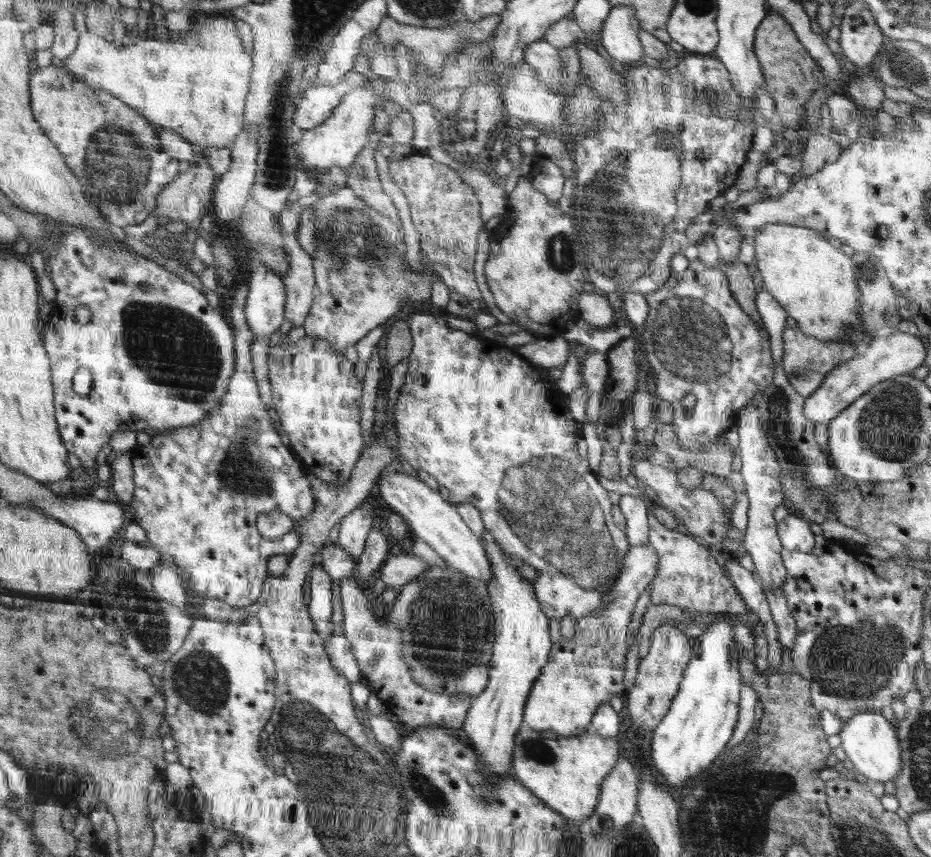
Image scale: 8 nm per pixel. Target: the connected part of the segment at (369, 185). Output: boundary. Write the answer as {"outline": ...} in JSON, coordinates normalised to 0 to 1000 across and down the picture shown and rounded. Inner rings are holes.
{"outline":[[[395,167],[382,182],[382,187],[372,196],[374,205],[373,216],[389,235],[398,244],[417,252],[423,261],[430,261],[427,246],[421,237],[421,232],[410,221],[406,209],[406,196],[402,184],[402,175]]]}

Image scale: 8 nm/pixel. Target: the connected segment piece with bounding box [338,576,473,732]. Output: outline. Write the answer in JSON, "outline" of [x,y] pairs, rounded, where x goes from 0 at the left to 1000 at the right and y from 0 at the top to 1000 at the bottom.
{"outline":[[[379,672],[367,676],[364,680],[367,690],[367,714],[369,715],[368,740],[376,750],[376,758],[383,770],[388,785],[395,795],[395,803],[417,832],[425,833],[427,840],[443,851],[451,848],[473,848],[493,854],[502,838],[508,814],[501,809],[465,809],[454,799],[447,798],[436,771],[433,768],[433,740],[419,725],[419,716],[414,722],[404,720],[394,708],[394,699]]]}

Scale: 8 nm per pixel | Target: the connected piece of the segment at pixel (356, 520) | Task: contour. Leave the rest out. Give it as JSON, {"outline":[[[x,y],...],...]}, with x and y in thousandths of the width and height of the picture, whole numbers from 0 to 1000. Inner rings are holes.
{"outline":[[[397,576],[382,595],[375,597],[365,609],[361,635],[382,653],[382,662],[386,660],[387,649],[391,644],[396,618],[405,611],[406,604],[401,589],[403,578]]]}

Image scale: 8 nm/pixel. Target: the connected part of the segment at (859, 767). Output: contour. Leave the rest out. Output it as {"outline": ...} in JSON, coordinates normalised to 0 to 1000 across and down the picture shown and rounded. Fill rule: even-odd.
{"outline":[[[930,830],[914,835],[905,844],[902,859],[904,875],[911,887],[917,893],[921,907],[937,909],[941,912],[959,911],[968,900],[968,873],[963,860],[963,851],[953,840],[946,831]]]}

